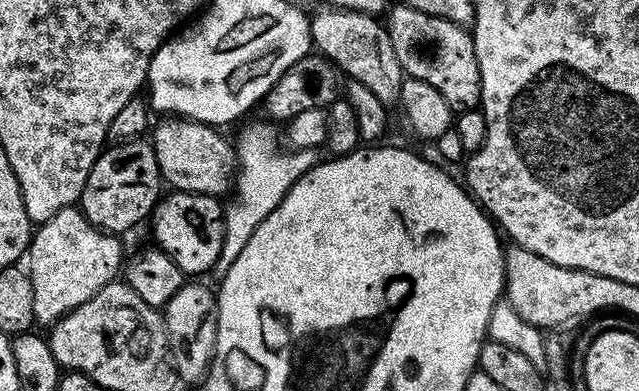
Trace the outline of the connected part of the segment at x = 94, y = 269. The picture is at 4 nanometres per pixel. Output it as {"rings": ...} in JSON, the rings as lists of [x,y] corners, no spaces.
{"rings":[[[71,206],[52,214],[48,222],[37,225],[30,237],[28,271],[32,282],[32,306],[39,325],[53,326],[76,306],[88,302],[105,284],[119,279],[124,264],[122,244],[117,235],[101,232],[88,222],[81,207]]]}

